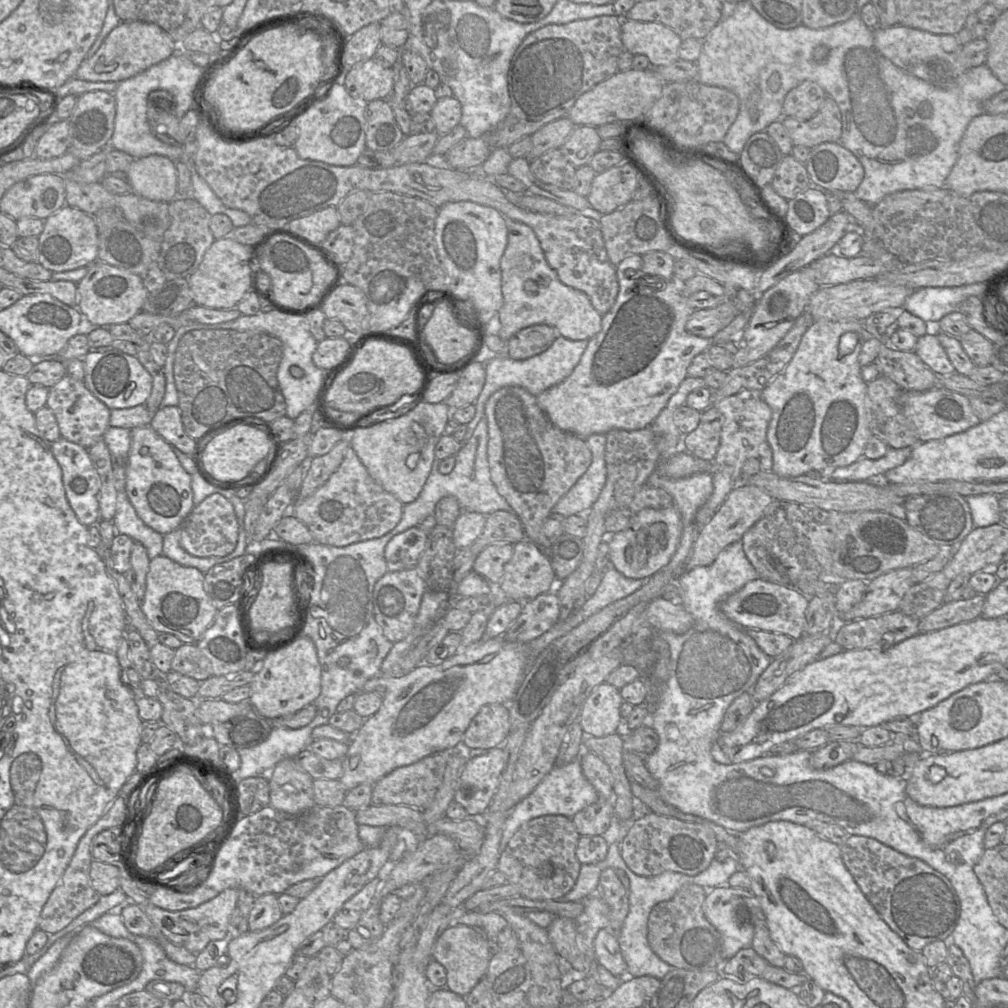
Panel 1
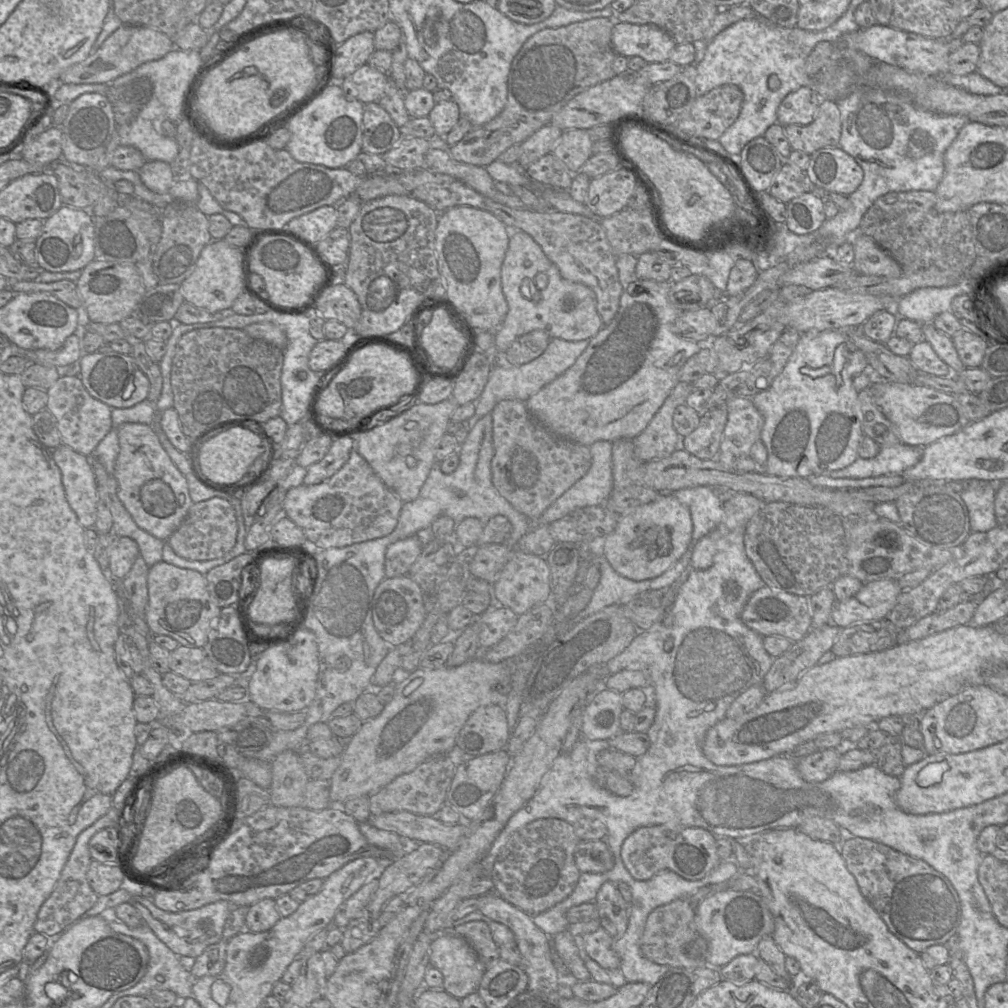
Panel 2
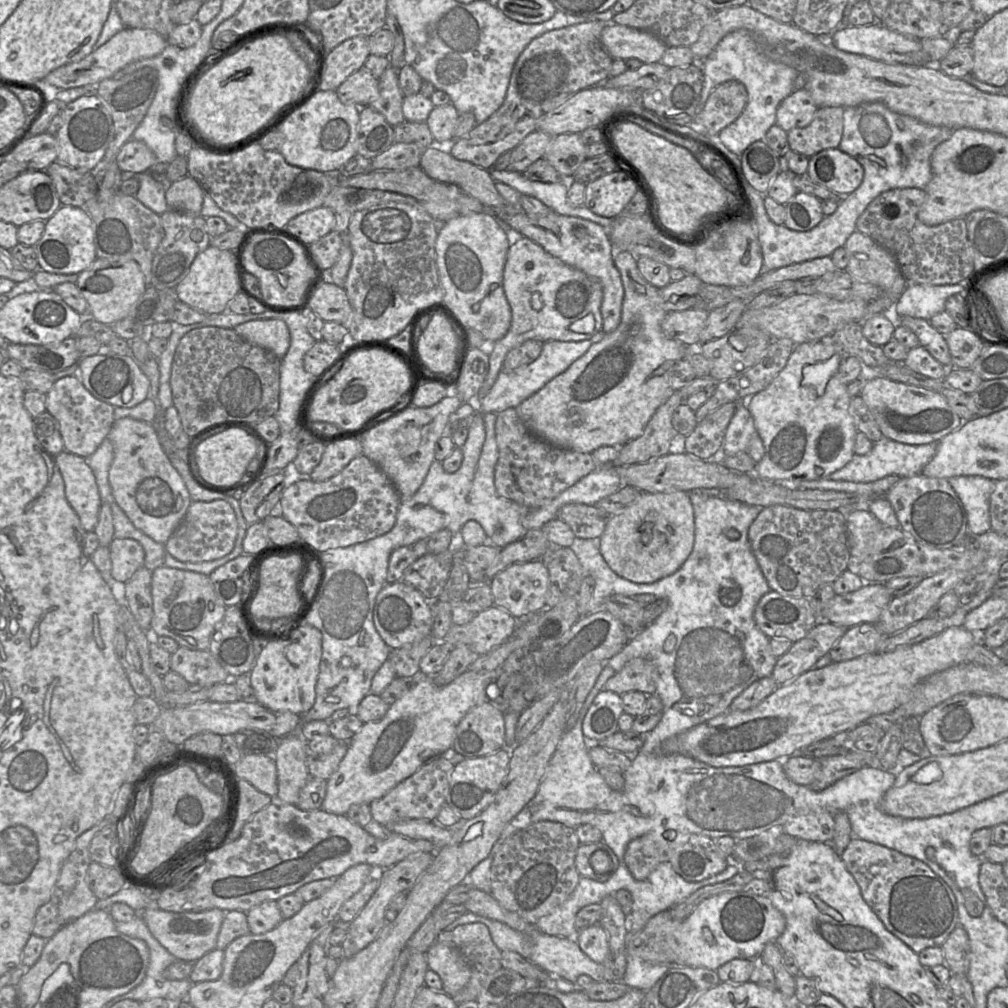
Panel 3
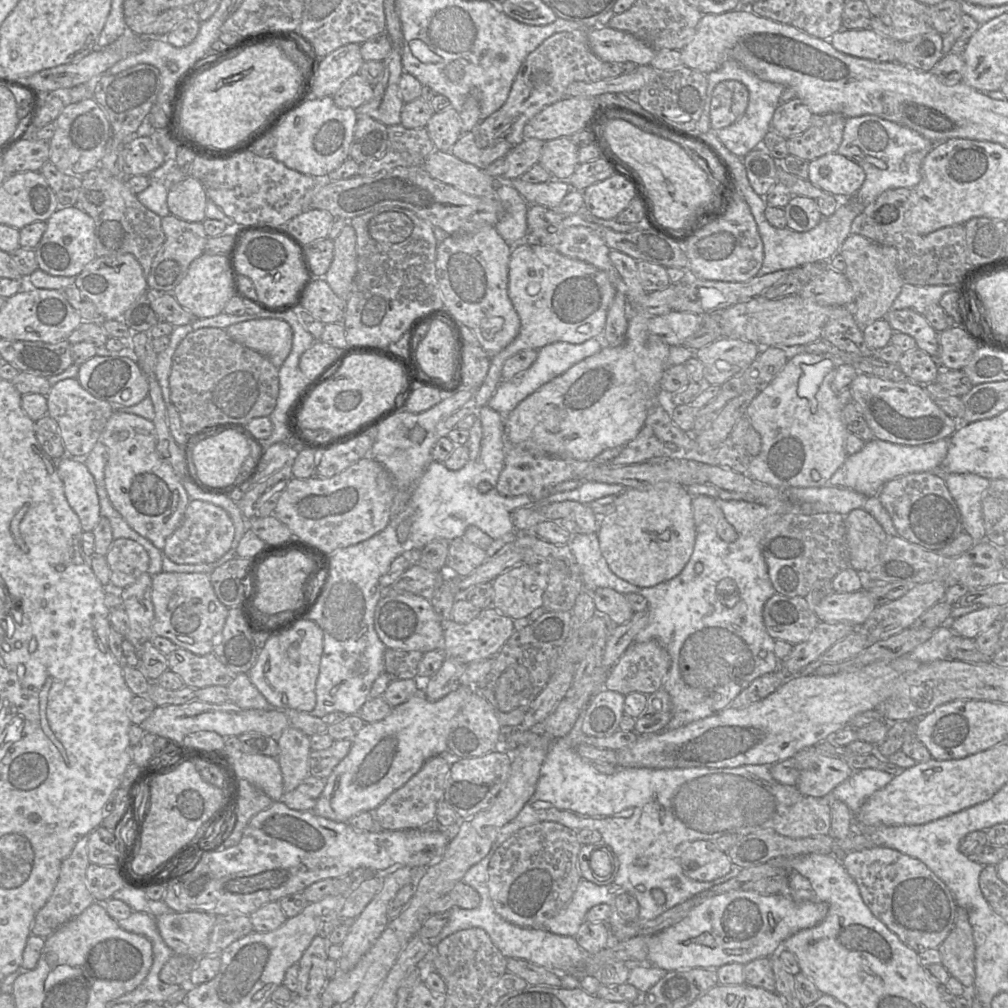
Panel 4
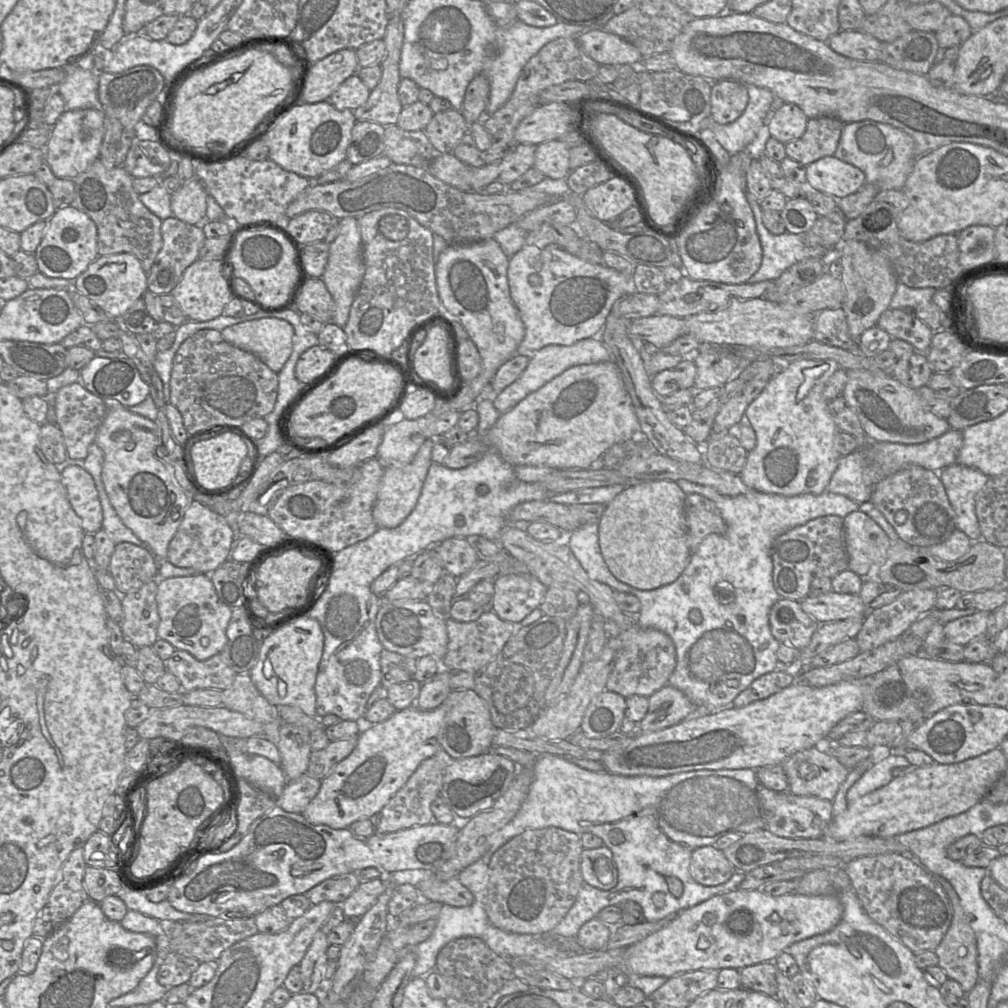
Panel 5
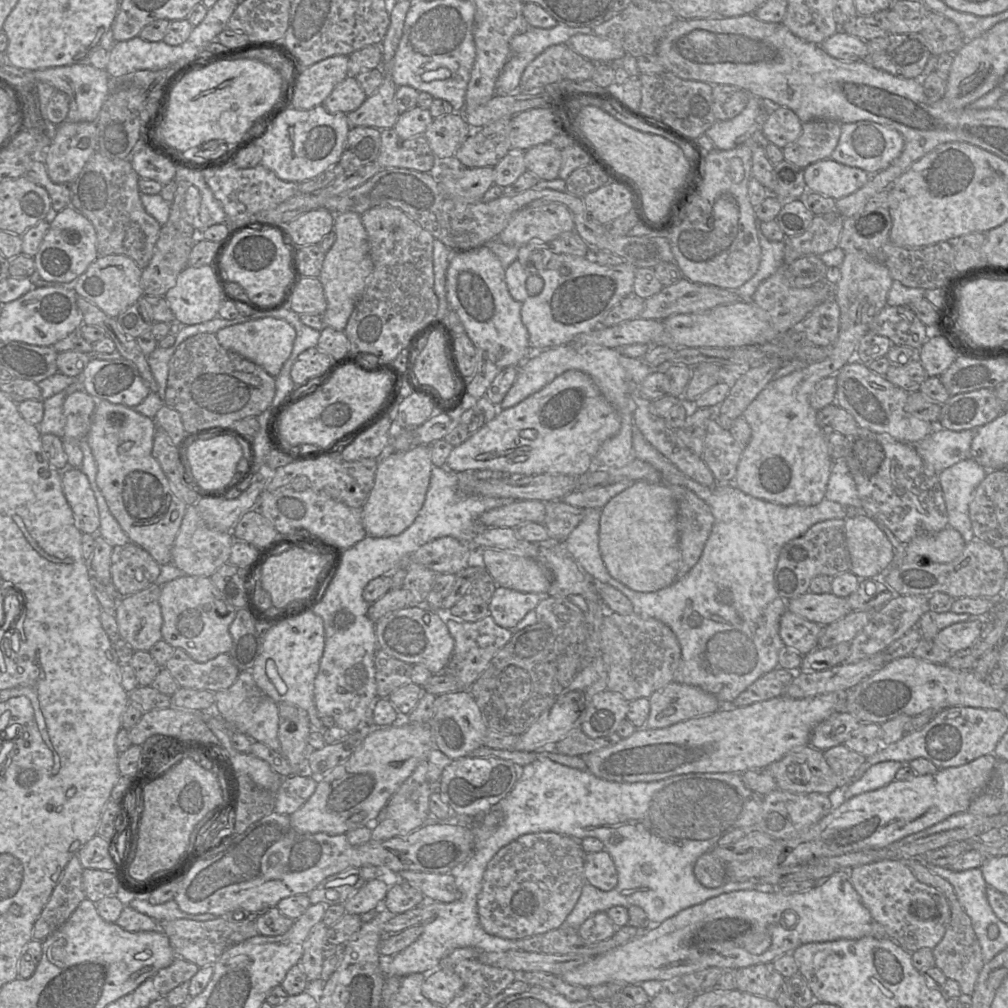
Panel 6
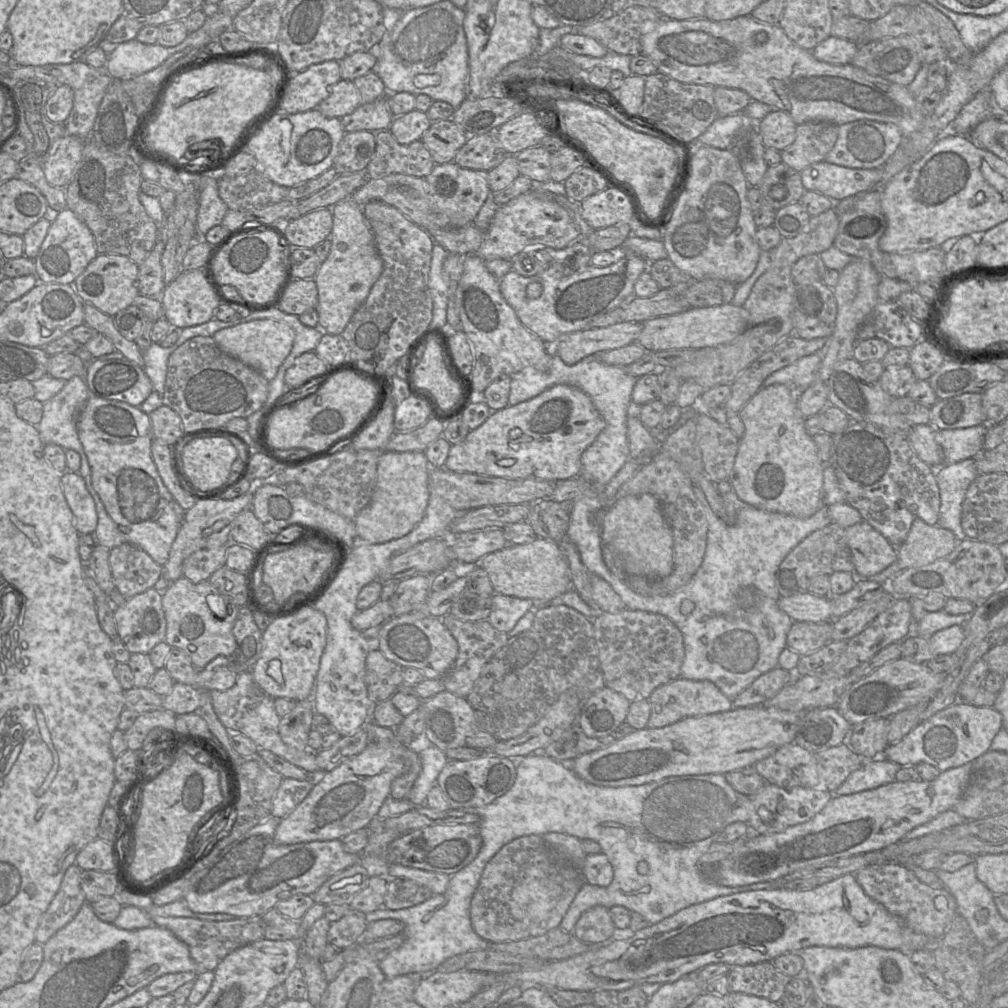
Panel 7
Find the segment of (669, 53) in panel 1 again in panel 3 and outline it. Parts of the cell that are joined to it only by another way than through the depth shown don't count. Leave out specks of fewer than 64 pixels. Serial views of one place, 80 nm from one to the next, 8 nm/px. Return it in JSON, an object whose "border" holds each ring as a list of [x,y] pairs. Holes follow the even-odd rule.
{"border":[[[614,23],[606,25],[600,41],[613,59],[635,58],[643,64],[659,62],[668,48],[661,39],[649,32]]]}

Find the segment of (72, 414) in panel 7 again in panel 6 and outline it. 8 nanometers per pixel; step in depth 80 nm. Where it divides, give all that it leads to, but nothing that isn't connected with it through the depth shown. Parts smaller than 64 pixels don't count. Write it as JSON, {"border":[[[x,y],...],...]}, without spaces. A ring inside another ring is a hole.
{"border":[[[81,377],[61,392],[43,400],[44,413],[38,430],[41,434],[54,434],[62,439],[64,436],[65,416],[63,403],[65,398],[72,392],[82,389]]]}

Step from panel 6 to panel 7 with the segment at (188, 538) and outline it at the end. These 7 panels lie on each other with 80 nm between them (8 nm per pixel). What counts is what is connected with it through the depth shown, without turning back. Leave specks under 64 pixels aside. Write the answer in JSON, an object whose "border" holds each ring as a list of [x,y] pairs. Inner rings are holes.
{"border":[[[227,546],[205,548],[187,557],[182,564],[183,576],[194,583],[209,580],[211,574],[225,565]]]}

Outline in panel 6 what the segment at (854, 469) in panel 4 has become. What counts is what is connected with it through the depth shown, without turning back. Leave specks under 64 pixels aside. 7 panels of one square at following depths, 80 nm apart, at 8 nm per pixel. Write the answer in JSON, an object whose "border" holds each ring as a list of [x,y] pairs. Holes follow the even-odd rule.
{"border":[[[935,427],[932,433],[912,443],[923,460],[936,472],[971,457],[971,443],[975,429],[953,431]],[[843,457],[833,460],[825,498],[845,507],[861,508],[855,481]]]}

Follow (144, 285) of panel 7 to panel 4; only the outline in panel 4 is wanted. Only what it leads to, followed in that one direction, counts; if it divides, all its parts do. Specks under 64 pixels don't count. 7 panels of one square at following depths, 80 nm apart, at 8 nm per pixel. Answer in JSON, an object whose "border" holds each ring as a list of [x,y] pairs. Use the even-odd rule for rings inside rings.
{"border":[[[172,214],[161,218],[165,241],[153,258],[150,273],[147,277],[148,288],[165,293],[172,293],[185,276],[191,262],[204,253],[208,235],[201,222],[187,222]]]}

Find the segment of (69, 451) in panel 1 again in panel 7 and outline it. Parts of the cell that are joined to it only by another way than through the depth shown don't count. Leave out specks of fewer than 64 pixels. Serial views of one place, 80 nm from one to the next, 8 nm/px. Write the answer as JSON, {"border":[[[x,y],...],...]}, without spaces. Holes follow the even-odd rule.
{"border":[[[67,470],[61,474],[61,487],[73,514],[76,530],[79,534],[93,535],[98,524],[98,515],[84,479],[78,472]]]}

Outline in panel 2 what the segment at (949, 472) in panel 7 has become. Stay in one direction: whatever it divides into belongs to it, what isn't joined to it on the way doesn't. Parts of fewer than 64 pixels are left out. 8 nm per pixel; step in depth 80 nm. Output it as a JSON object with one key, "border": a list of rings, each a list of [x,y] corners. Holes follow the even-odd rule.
{"border":[[[964,481],[964,489],[959,495],[968,508],[972,532],[987,532],[998,526],[994,508],[998,488],[999,482]]]}

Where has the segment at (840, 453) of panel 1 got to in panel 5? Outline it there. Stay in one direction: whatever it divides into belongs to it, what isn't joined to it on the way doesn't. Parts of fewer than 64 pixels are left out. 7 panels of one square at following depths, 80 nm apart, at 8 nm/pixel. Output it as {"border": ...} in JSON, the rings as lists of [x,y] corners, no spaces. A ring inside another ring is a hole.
{"border":[[[831,359],[791,362],[769,380],[762,392],[746,408],[744,420],[753,427],[757,438],[756,446],[748,452],[746,464],[740,473],[741,479],[750,489],[783,496],[807,493],[819,495],[827,490],[841,457],[836,449],[836,434],[840,430],[829,411],[829,401],[825,399],[823,392],[827,381],[839,368],[840,365]]]}

